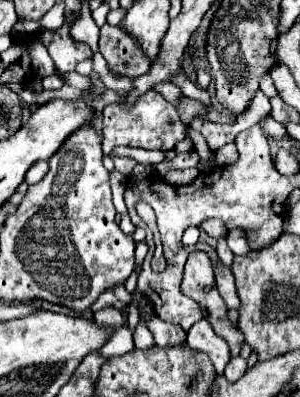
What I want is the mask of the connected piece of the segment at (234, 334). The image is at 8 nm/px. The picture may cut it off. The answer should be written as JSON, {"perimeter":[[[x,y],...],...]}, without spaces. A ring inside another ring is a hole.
{"perimeter":[[[203,251],[191,252],[184,266],[181,292],[201,306],[203,316],[209,320],[213,330],[223,340],[227,340],[231,356],[237,356],[243,344],[243,336],[239,328],[229,324],[225,302],[221,300],[213,282],[215,275],[210,258]]]}

